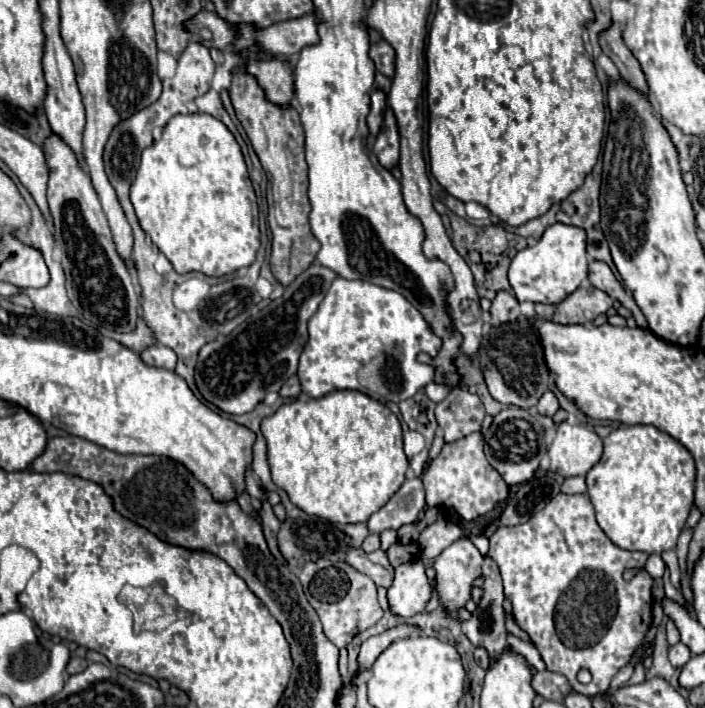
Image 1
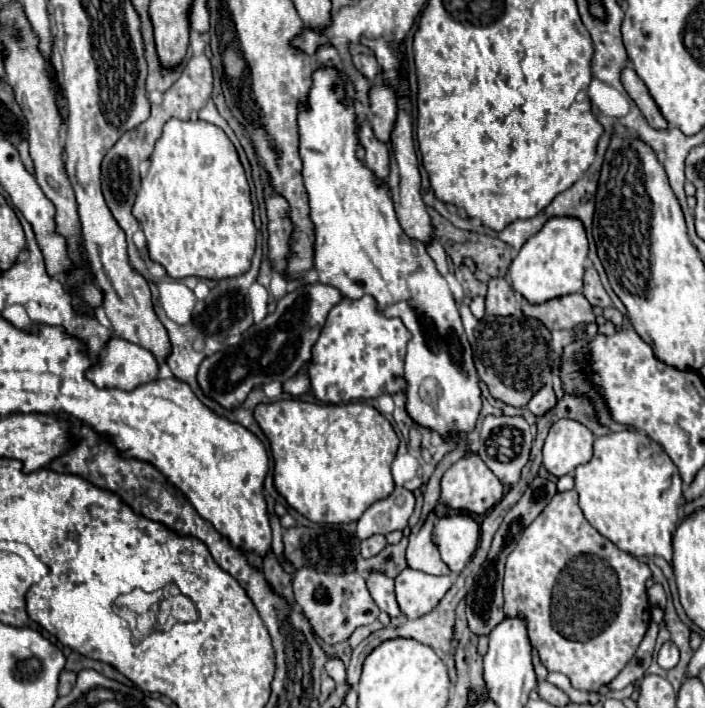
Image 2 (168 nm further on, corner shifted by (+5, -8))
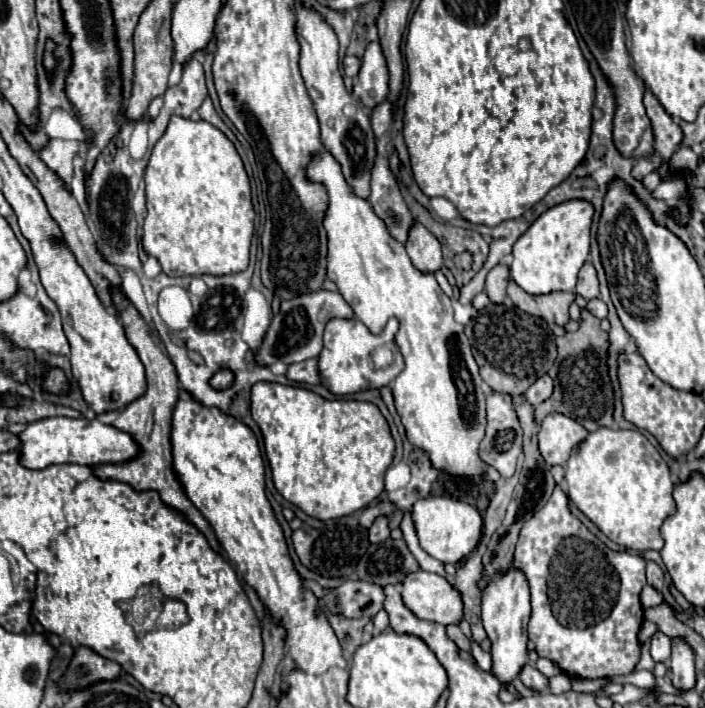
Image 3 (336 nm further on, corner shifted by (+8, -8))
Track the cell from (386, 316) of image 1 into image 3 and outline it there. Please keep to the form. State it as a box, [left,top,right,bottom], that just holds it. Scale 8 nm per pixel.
[320,319,404,395]

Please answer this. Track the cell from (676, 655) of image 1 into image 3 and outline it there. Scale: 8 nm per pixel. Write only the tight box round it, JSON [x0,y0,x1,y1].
[650,631,672,661]

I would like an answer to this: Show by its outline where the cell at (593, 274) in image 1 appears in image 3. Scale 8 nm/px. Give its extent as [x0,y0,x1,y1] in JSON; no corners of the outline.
[576,261,600,301]

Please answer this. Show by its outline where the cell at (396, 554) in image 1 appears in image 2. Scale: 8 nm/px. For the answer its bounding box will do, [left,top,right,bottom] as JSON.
[355,537,407,577]

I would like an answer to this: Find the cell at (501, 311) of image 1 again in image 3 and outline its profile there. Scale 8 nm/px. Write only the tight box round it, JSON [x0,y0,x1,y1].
[486,265,510,303]

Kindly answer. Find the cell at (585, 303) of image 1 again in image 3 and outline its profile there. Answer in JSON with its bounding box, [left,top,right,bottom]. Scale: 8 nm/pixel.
[508,281,574,325]

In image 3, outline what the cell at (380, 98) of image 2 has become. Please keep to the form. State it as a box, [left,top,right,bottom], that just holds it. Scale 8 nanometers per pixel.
[354,41,388,109]

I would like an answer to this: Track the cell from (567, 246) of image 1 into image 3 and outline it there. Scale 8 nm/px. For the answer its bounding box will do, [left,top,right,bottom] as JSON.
[510,199,594,295]

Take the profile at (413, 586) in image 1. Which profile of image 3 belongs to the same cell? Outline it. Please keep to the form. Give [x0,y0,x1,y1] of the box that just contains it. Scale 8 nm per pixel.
[402,571,464,625]

